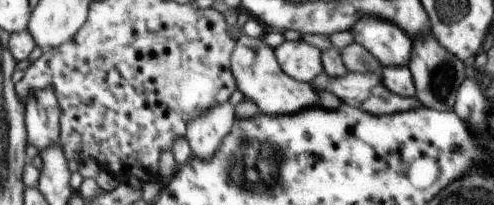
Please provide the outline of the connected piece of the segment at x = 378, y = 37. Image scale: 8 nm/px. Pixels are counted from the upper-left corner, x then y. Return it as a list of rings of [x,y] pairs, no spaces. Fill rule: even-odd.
[[[361,17],[361,21],[357,21],[349,31],[354,41],[372,53],[382,67],[409,67],[412,63],[412,57],[416,53],[412,38],[400,26],[393,25],[393,22],[381,21],[379,17]]]

